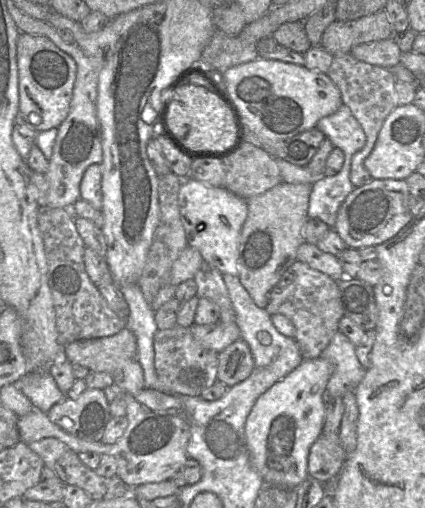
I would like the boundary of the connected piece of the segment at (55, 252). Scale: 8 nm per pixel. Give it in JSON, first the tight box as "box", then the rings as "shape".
{"box":[37,206,126,347],"shape":[[[39,206],[37,220],[47,259],[48,285],[55,310],[59,344],[64,347],[75,341],[113,336],[123,330],[126,323],[108,306],[86,273],[83,258],[86,246],[76,229],[71,210]]]}

